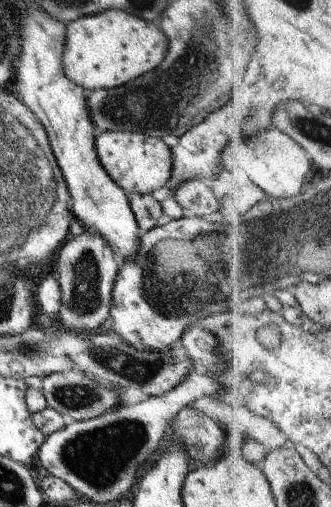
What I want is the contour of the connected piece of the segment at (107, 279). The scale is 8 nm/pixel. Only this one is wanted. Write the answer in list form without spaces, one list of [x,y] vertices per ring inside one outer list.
[[[82,226],[77,236],[69,235],[60,245],[54,260],[54,276],[60,287],[61,300],[57,316],[60,324],[69,330],[96,333],[109,316],[111,288],[118,272],[110,245],[96,231]]]

